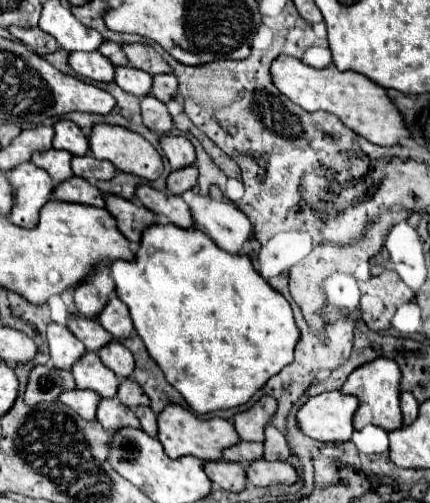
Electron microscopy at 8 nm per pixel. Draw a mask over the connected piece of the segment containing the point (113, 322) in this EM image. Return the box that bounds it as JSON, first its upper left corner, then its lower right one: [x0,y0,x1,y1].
[97,295,135,341]

